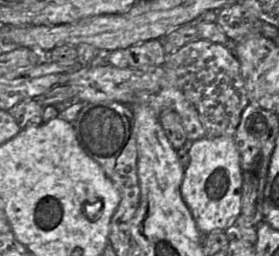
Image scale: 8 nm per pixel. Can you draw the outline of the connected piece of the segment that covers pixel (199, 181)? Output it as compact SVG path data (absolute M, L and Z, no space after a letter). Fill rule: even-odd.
M228 136L204 137L193 142L189 156L181 196L202 234L213 230L225 231L241 215L243 174L235 140Z

